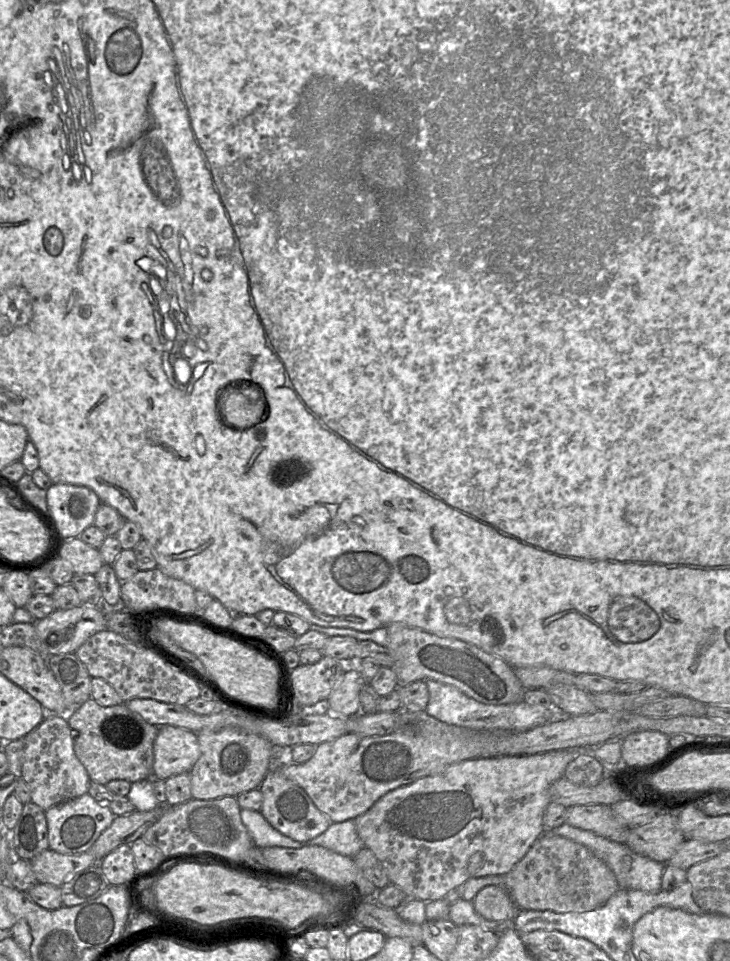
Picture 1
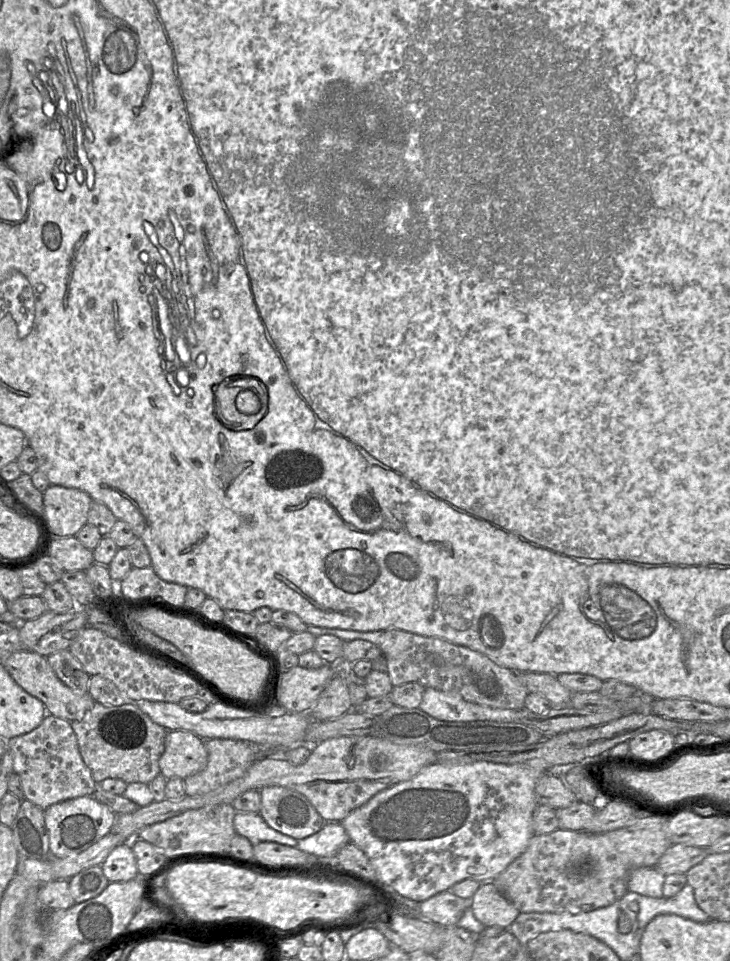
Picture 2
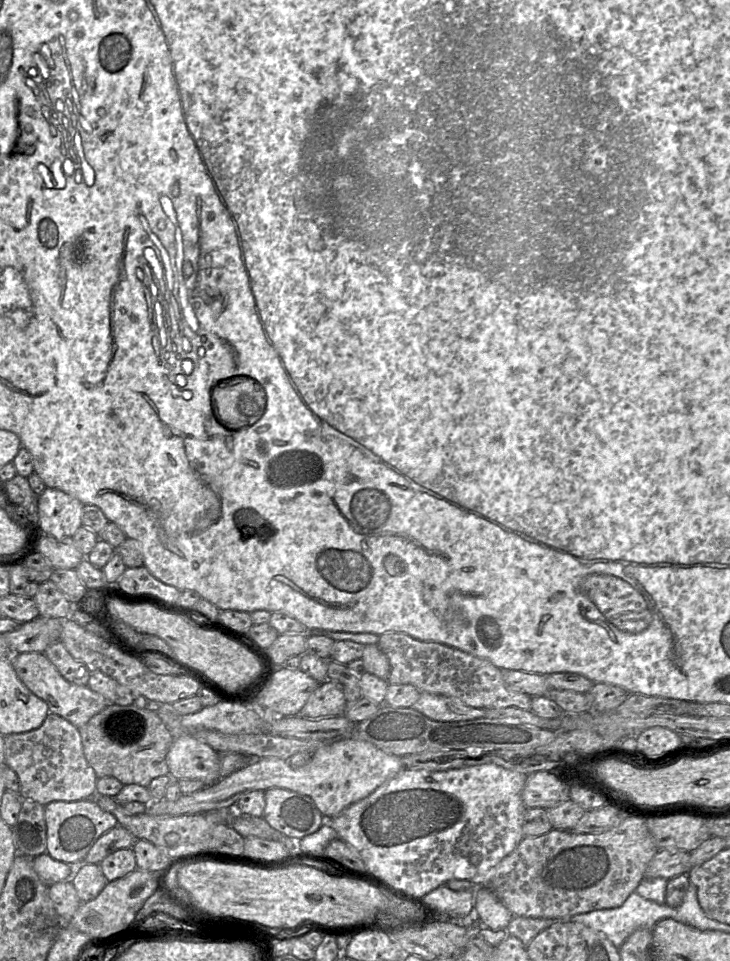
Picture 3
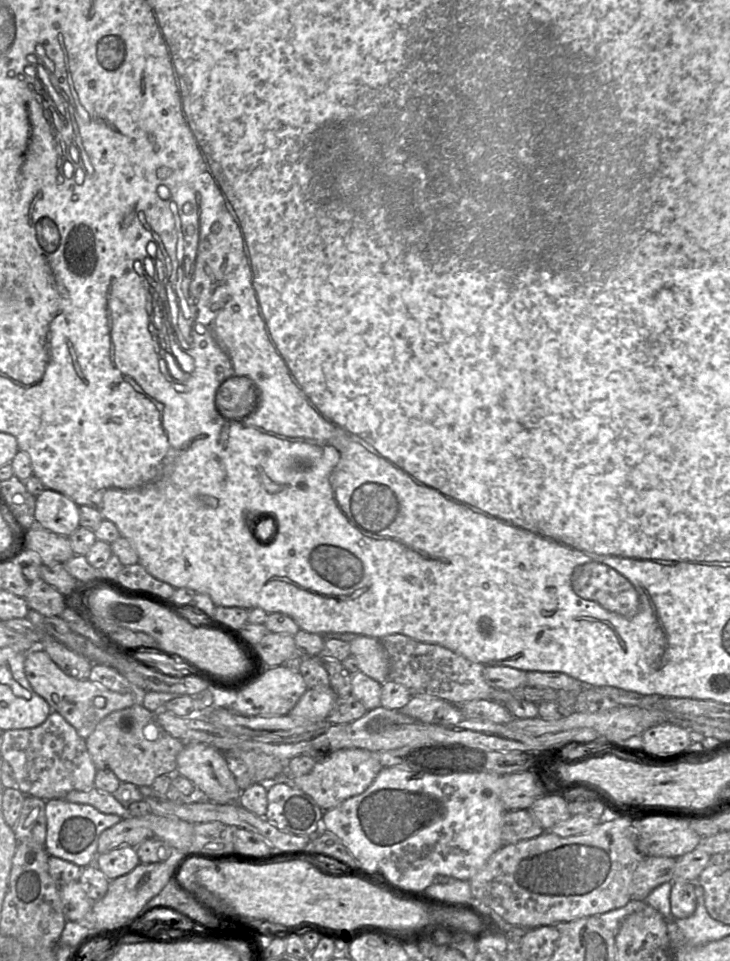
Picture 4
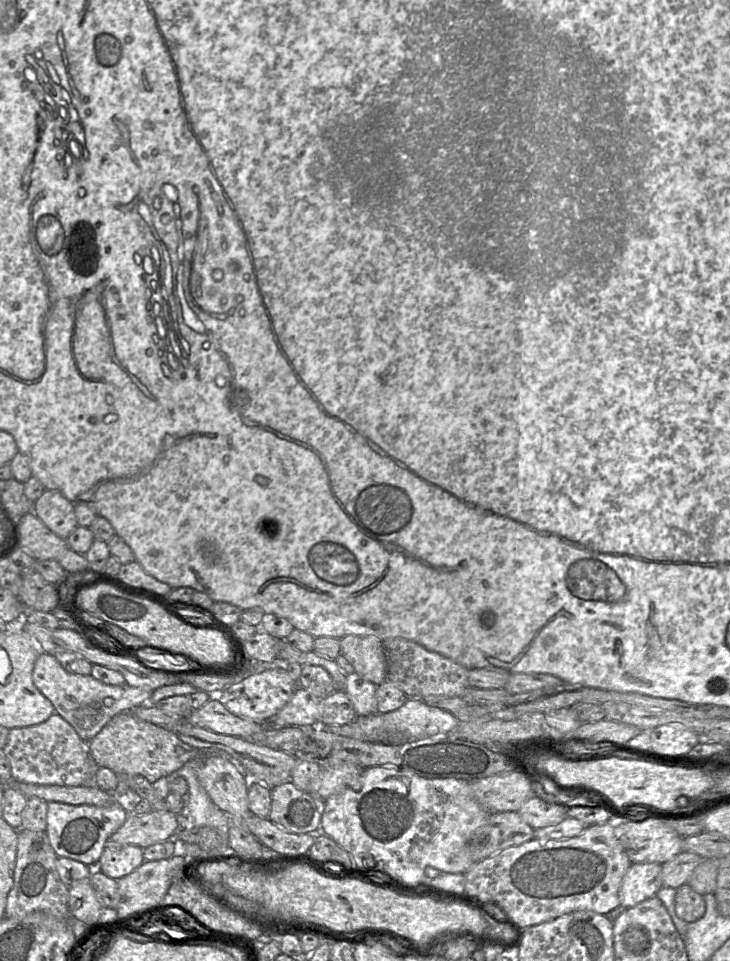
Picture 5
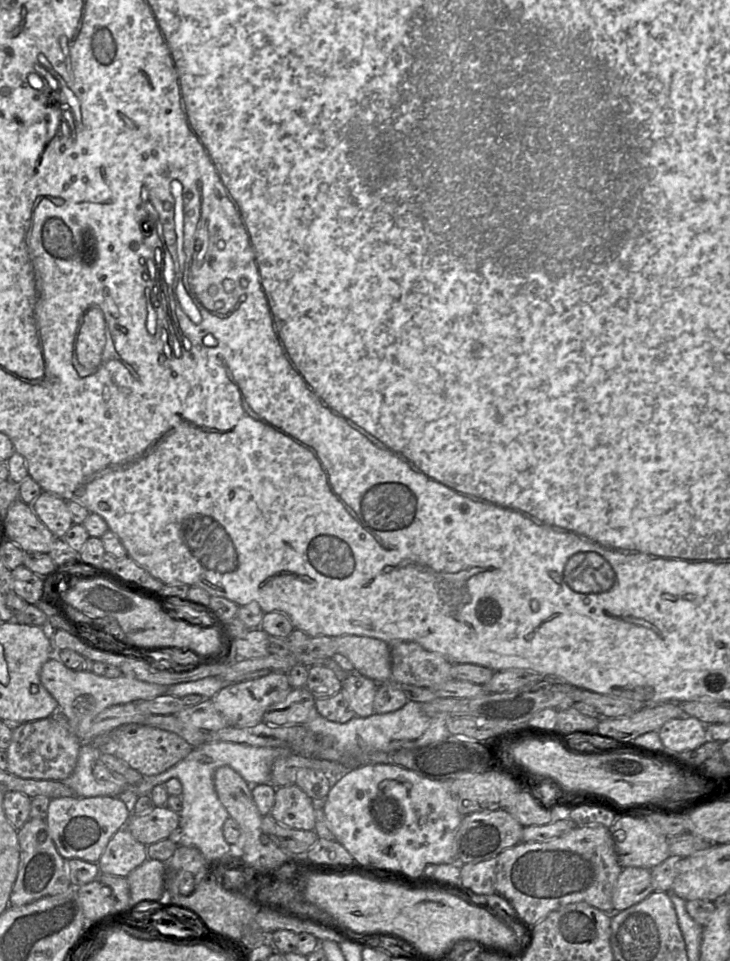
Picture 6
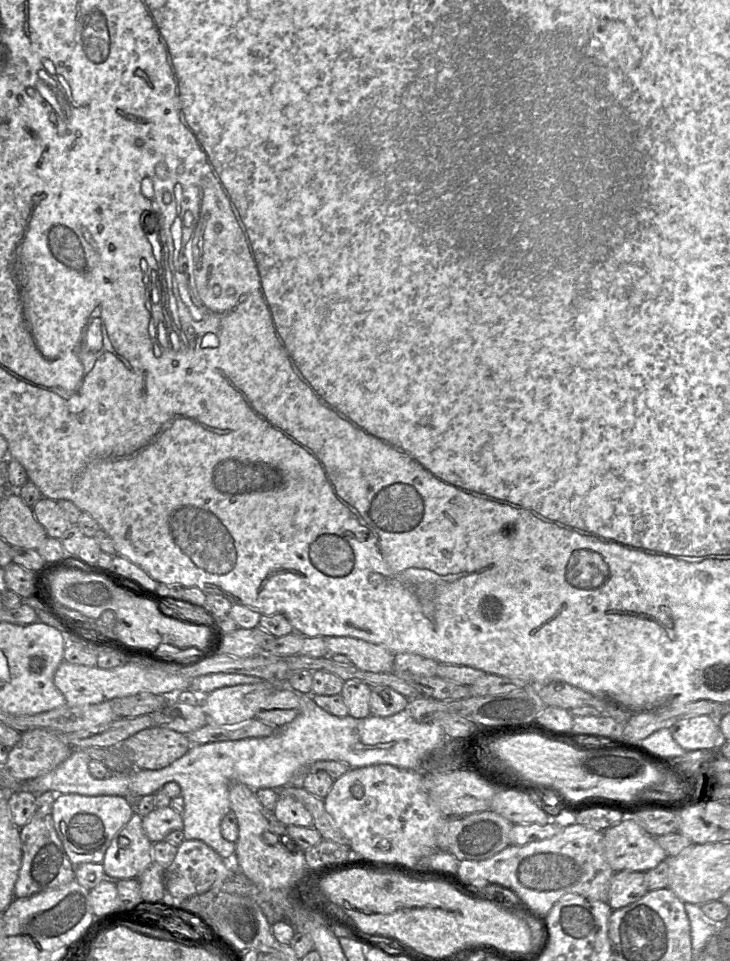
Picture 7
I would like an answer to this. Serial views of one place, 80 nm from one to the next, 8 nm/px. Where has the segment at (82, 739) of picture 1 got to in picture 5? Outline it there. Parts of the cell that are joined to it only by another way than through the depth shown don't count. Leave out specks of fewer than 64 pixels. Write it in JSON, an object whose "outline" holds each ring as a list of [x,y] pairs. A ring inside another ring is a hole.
{"outline":[[[123,712],[114,716],[88,743],[91,758],[98,767],[106,767],[116,774],[141,775],[151,784],[161,777],[177,771],[191,759],[198,757],[199,752],[181,741],[178,736],[167,729],[137,718],[131,712]]]}

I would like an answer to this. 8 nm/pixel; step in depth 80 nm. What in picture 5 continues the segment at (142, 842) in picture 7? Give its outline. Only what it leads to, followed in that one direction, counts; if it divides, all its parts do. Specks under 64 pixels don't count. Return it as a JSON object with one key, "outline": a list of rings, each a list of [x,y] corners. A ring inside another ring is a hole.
{"outline":[[[108,840],[96,867],[93,868],[117,880],[133,872],[144,861],[141,847]]]}

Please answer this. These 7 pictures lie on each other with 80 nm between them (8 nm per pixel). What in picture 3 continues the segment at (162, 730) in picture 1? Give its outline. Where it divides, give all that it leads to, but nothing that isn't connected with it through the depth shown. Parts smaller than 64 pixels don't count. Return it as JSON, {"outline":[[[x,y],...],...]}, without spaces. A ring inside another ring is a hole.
{"outline":[[[190,734],[176,736],[167,753],[172,779],[201,780],[206,785],[220,778],[220,753]]]}

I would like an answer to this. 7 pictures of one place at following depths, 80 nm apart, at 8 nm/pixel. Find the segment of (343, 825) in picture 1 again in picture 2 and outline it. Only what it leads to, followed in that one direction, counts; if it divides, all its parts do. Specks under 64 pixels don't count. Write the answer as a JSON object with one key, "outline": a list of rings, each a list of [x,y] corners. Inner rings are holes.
{"outline":[[[326,822],[323,828],[317,833],[298,840],[296,847],[319,858],[334,858],[338,851],[349,842],[349,837],[341,823]]]}

